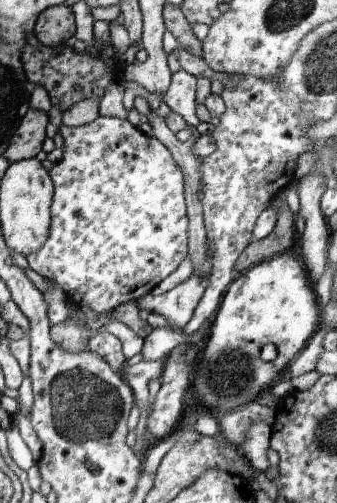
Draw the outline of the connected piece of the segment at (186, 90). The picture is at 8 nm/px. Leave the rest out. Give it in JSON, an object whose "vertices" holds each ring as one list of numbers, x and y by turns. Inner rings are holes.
{"vertices":[[184,69,171,73,171,83,164,95,163,101,184,118,188,126,198,126,200,121,196,116,197,78,188,74]]}

